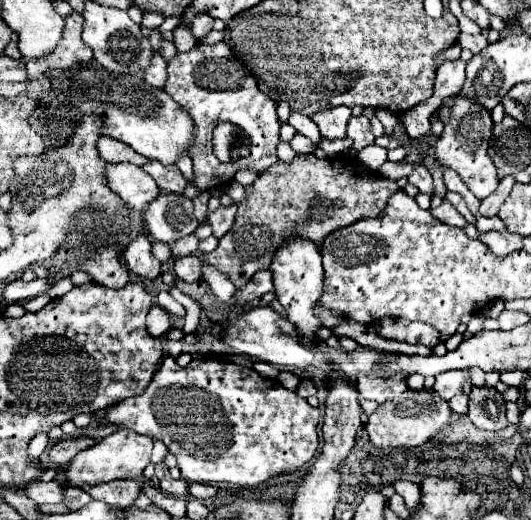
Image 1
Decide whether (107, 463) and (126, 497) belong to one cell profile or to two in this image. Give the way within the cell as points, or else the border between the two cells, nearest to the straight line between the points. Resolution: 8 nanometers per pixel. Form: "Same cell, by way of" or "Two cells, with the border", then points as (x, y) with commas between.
Two cells, with the border (81, 488), (84, 485), (95, 486), (99, 483), (108, 483), (109, 481), (116, 481), (117, 479), (141, 480)

